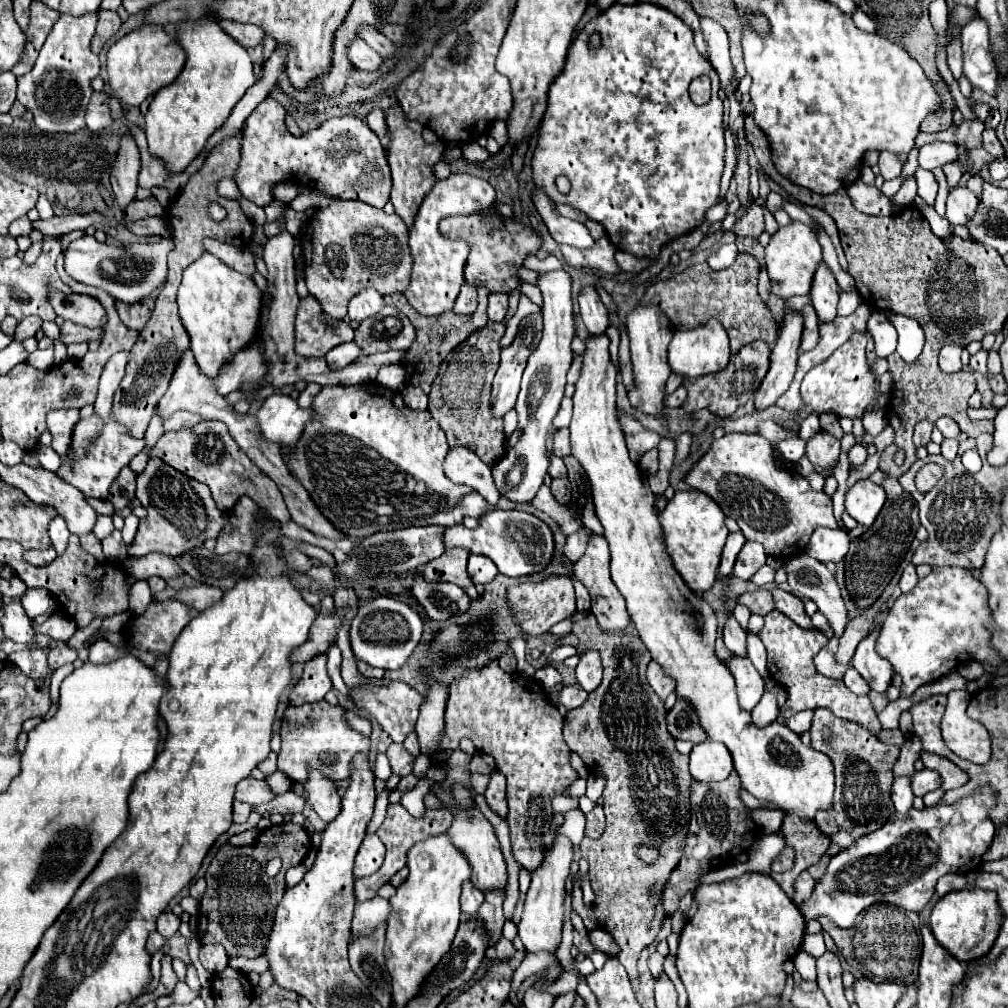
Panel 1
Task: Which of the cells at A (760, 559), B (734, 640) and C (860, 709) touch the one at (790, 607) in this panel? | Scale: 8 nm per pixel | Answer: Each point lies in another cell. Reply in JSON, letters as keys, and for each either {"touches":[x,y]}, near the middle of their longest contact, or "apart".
{"A":"apart","B":"apart","C":{"touches":[792,619]}}

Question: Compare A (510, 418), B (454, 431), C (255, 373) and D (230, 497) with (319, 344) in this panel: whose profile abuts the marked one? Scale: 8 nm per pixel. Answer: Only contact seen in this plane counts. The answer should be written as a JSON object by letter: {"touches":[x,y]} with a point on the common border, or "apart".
{"A":"apart","B":"apart","C":{"touches":[293,338]},"D":"apart"}

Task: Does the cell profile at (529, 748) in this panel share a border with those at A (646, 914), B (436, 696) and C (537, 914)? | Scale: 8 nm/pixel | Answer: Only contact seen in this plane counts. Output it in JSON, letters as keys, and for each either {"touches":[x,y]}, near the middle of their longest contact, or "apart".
{"A":{"touches":[563,736]},"B":{"touches":[443,719]},"C":{"touches":[543,861]}}

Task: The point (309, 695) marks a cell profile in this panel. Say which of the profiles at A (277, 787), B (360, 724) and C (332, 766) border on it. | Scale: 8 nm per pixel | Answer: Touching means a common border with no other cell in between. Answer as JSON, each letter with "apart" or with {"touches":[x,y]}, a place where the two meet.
{"A":"apart","B":"apart","C":{"touches":[306,703]}}

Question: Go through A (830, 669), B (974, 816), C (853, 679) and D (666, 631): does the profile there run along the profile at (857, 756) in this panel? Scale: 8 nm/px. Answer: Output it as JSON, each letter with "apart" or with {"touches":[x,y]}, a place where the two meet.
{"A":"apart","B":{"touches":[869,832]},"C":"apart","D":{"touches":[833,781]}}

